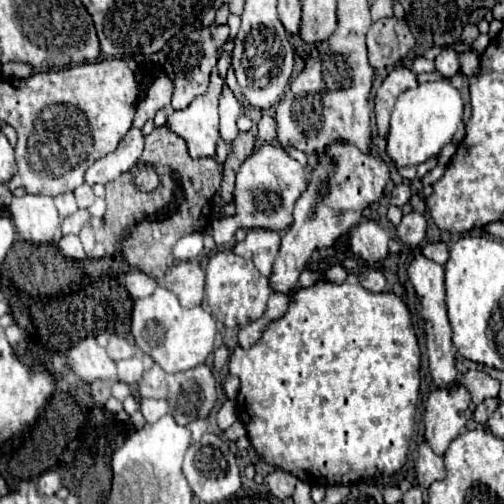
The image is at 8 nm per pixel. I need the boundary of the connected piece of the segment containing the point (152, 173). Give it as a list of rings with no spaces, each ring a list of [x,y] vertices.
[[[152,163],[136,165],[132,169],[132,185],[144,193],[152,193],[152,191],[160,189],[162,181],[160,181],[160,173],[158,173],[156,165],[152,165]]]

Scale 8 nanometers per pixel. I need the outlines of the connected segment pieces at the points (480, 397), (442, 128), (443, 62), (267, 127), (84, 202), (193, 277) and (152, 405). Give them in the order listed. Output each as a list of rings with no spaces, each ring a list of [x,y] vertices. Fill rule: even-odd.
[[[468,371],[466,375],[462,375],[460,383],[468,389],[470,397],[472,397],[472,403],[482,403],[486,397],[496,397],[498,395],[498,381],[492,379],[490,375],[486,375],[484,371]]]
[[[448,79],[428,81],[414,89],[404,91],[396,101],[390,119],[390,133],[386,139],[388,141],[386,151],[390,159],[398,167],[404,167],[404,165],[420,165],[430,157],[436,157],[442,151],[442,147],[450,143],[452,135],[462,123],[462,111],[464,111],[462,95]]]
[[[444,47],[436,57],[436,69],[446,77],[452,77],[460,69],[460,51],[454,47]]]
[[[264,115],[258,123],[258,137],[266,143],[272,143],[276,139],[276,121],[270,115]]]
[[[82,183],[80,187],[76,187],[76,189],[74,189],[74,195],[76,195],[76,201],[78,201],[78,207],[80,207],[80,209],[88,209],[88,207],[92,205],[92,201],[94,201],[92,187],[86,185],[86,183]]]
[[[176,263],[164,279],[164,285],[178,297],[182,307],[196,307],[204,299],[204,271],[198,263]]]
[[[144,399],[140,401],[140,411],[148,423],[156,423],[162,415],[168,413],[168,403],[156,399]]]

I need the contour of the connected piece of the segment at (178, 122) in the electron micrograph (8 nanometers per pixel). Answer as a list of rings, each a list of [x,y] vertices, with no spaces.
[[[214,71],[210,87],[204,95],[194,99],[190,107],[172,111],[168,117],[170,129],[178,133],[194,159],[216,157],[218,145],[218,101],[224,91],[224,79]]]

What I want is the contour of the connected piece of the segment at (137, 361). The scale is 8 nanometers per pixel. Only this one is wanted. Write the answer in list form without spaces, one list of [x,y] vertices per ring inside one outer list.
[[[138,355],[118,361],[118,377],[120,377],[120,381],[124,381],[128,385],[136,385],[142,371],[144,371],[144,367],[142,367],[142,359]]]

